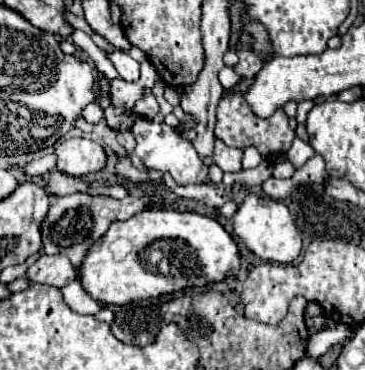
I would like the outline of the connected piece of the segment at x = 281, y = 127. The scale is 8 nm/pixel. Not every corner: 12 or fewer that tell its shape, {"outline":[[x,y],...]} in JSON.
{"outline":[[242,79],[216,107],[214,135],[228,147],[286,153],[296,135],[284,109],[256,117]]}

